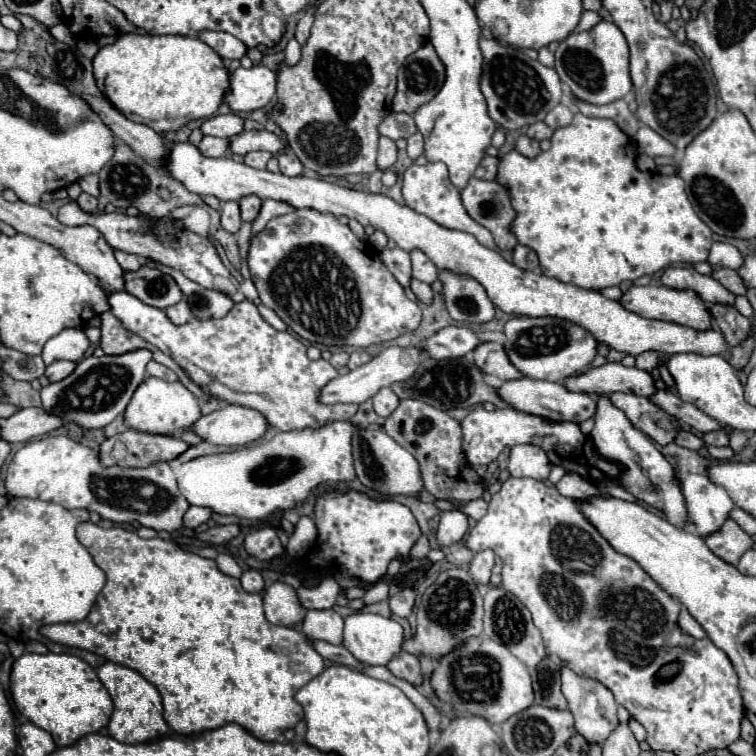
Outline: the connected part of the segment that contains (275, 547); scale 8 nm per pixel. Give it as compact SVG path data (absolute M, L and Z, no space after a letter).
M258 528L258 530L250 532L244 538L244 548L250 556L254 556L258 560L272 560L286 552L286 548L282 546L274 528Z

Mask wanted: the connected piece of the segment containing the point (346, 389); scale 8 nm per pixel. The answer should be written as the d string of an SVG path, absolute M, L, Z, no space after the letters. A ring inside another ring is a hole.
M398 346L386 348L378 356L374 356L368 364L362 364L356 370L350 370L348 374L338 376L332 382L328 382L324 386L324 390L320 390L320 402L324 402L324 404L338 404L338 402L362 404L362 402L370 400L380 388L390 386L390 384L400 382L400 380L408 380L414 374L414 370L418 368L420 358L422 358L422 350L414 348L414 346L410 346L410 348L398 348Z

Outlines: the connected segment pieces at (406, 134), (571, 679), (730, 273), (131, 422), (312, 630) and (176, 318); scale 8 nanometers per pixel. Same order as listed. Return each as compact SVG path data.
M390 112L384 122L380 122L378 126L380 136L388 136L392 140L398 138L410 138L416 132L416 124L414 118L410 114L400 114L400 112Z
M562 666L562 694L566 696L568 708L574 716L576 732L582 734L588 744L604 744L608 734L612 734L612 730L616 730L616 726L618 726L618 718L616 718L618 704L614 700L614 694L606 686L602 686L600 682L590 680L590 678L582 678L566 666Z
M718 268L714 274L712 274L722 286L726 286L730 292L734 292L736 296L738 294L746 294L746 286L742 282L742 278L738 276L736 270L732 268Z
M146 378L138 390L134 392L126 412L124 412L124 424L132 430L148 432L148 434L160 434L160 436L172 436L178 430L188 430L192 422L200 418L200 406L198 400L190 390L184 388L182 382L166 382L160 378Z
M310 610L302 622L302 632L308 638L328 644L342 644L344 620L334 610Z
M186 300L178 302L176 306L170 306L170 308L166 308L164 312L168 314L170 322L176 322L178 326L180 326L180 324L186 324L186 322L192 318L192 314L190 314L190 306L188 306L188 302L186 302Z

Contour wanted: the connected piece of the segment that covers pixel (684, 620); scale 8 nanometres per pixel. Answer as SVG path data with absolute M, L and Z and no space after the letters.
M682 608L680 616L678 616L678 626L682 628L682 632L686 632L686 634L690 634L690 636L694 636L694 638L706 638L704 628L688 614L686 608Z

